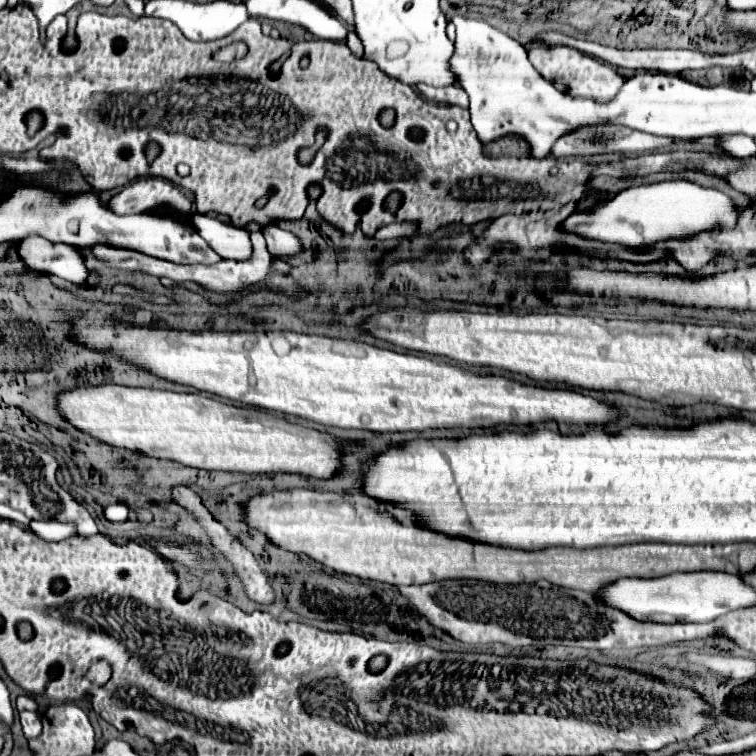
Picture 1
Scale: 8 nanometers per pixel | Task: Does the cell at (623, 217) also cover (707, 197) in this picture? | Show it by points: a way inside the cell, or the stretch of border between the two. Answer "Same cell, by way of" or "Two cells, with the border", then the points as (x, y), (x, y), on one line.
Same cell, by way of (665, 210)

